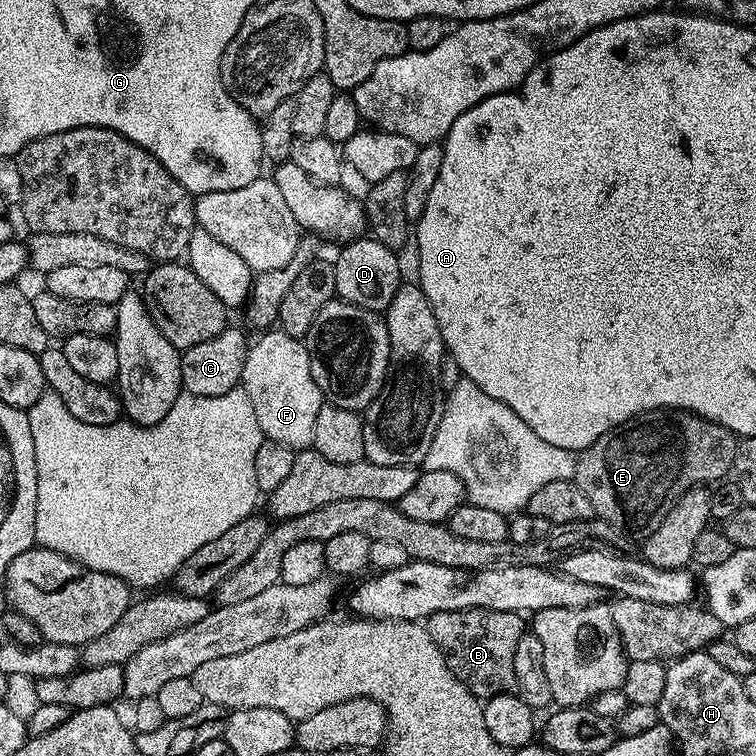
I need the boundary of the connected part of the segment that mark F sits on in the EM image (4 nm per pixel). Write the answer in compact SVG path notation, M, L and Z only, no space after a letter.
M264 330L257 336L260 337L251 341L240 375L243 395L254 406L254 414L258 414L258 426L263 430L265 440L282 442L294 450L307 449L314 438L314 422L318 419L318 410L326 402L318 382L314 382L314 374L310 374L307 343L279 330Z

